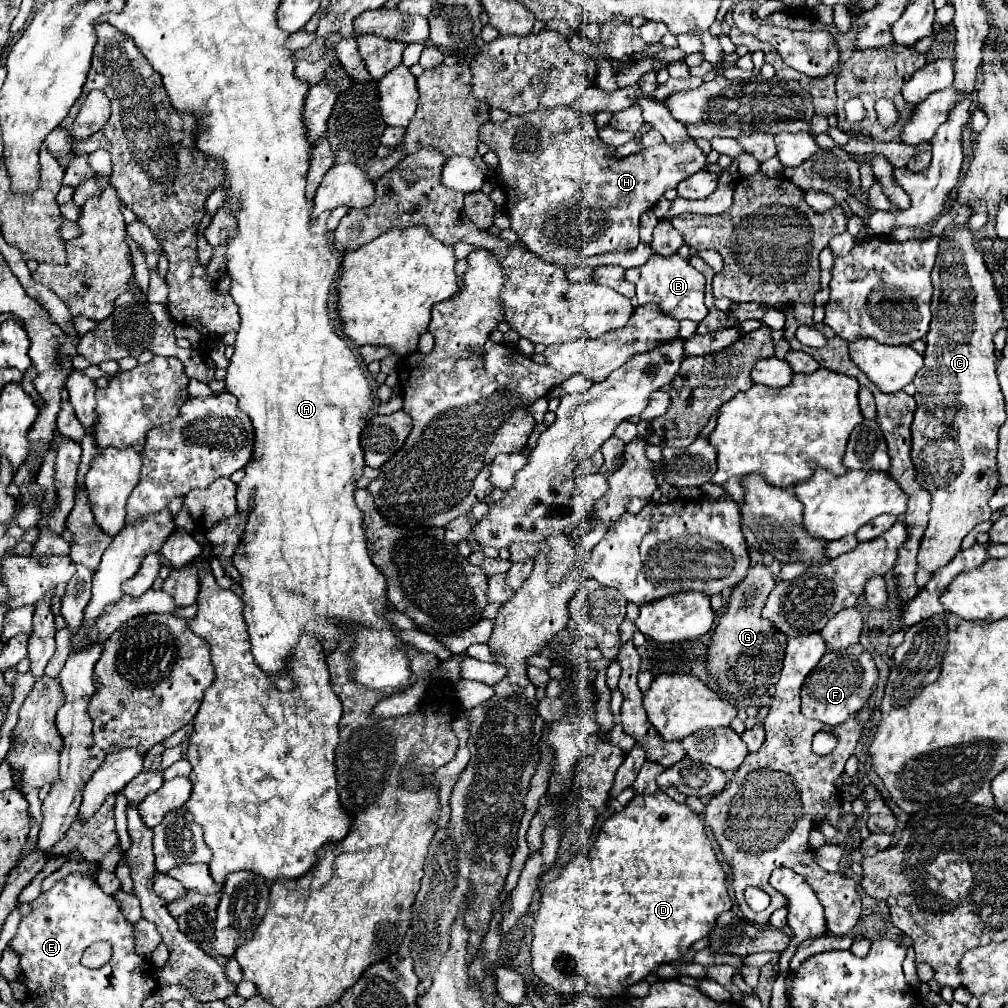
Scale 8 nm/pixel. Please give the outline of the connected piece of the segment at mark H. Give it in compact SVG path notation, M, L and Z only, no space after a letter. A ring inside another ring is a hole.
M569 106L543 108L525 116L511 116L503 124L487 122L481 126L479 140L499 156L497 176L507 190L511 230L515 230L523 246L527 246L535 256L557 266L577 266L587 256L637 248L639 216L651 210L665 190L677 188L681 180L705 168L705 154L693 140L677 146L659 144L653 148L643 148L639 154L625 158L617 158L615 148L611 154L611 146L599 146L593 148L593 180L589 180L589 134L583 130L579 114Z

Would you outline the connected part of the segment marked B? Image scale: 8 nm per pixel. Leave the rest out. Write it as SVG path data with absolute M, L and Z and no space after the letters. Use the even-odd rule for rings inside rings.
M653 254L643 266L627 270L625 278L635 284L637 288L637 300L639 304L657 304L661 312L671 314L677 320L693 320L701 322L707 316L707 308L703 304L705 296L705 278L701 272L689 266L685 258L679 254L675 256L657 256Z

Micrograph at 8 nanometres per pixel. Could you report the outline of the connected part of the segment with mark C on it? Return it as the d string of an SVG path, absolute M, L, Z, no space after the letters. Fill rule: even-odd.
M949 194L947 210L955 212L955 218L951 220L951 224L947 224L947 228L941 234L937 262L931 272L933 320L925 336L925 342L927 342L925 366L913 380L917 388L913 396L917 402L917 408L915 408L915 420L911 424L911 458L915 464L915 480L931 494L931 524L923 534L919 554L917 554L917 566L929 574L949 564L949 560L953 560L953 556L959 552L961 540L979 522L985 522L991 518L991 508L987 502L995 494L997 482L999 482L999 472L995 462L997 434L1005 422L1005 402L1003 402L1003 392L999 388L999 380L995 372L997 358L993 354L995 352L993 336L1003 326L1003 304L993 286L991 272L983 262L983 250L977 246L975 236L967 226L971 216L969 206L961 204L957 200L957 194Z

